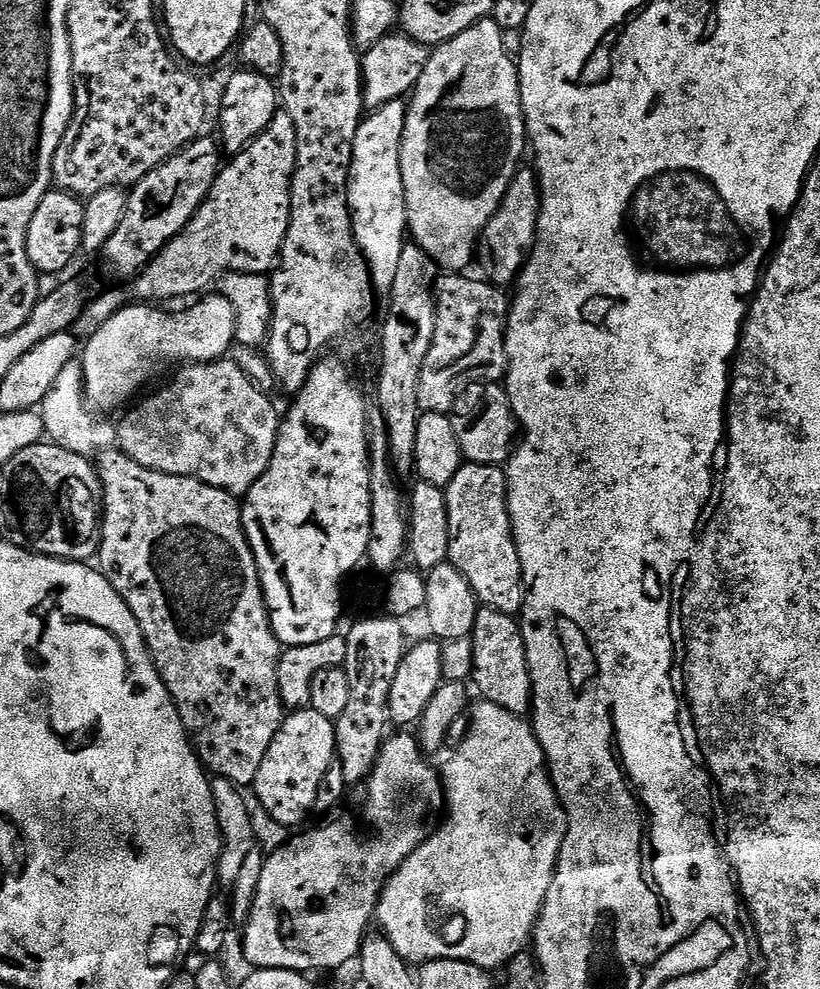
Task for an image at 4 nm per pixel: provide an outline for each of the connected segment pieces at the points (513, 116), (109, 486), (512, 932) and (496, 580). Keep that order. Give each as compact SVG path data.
M489 18L478 21L470 30L458 34L446 44L439 45L429 55L426 70L422 70L422 78L418 78L415 88L410 93L410 101L407 103L408 118L403 134L400 161L402 162L402 180L406 194L406 210L408 211L408 230L416 246L423 249L441 269L448 268L444 270L452 274L460 274L468 270L476 252L478 256L478 241L483 237L484 228L494 218L504 195L512 185L513 178L516 177L516 173L521 171L520 159L523 158L524 151L527 153L530 148L528 123L524 117L524 107L522 106L520 70L514 57L506 52L503 38L504 29L498 27L496 21Z
M119 450L99 453L98 471L100 486L104 490L98 553L99 571L104 573L104 577L108 579L110 586L114 586L116 593L124 599L126 606L130 606L130 614L134 614L142 630L144 640L148 644L148 652L156 663L156 669L170 698L176 704L176 709L180 711L182 726L188 732L188 738L192 741L192 747L196 749L196 757L200 759L200 763L213 777L229 780L237 786L255 785L258 770L262 770L262 758L266 758L266 750L270 750L270 742L274 742L274 734L278 734L286 709L278 694L278 662L282 645L272 629L268 607L264 601L264 591L260 585L260 571L244 533L244 523L240 513L241 501L226 490L204 484L189 476L175 476L150 470L134 462L134 458L130 458Z
M481 699L479 703L471 705L468 736L451 753L452 757L444 764L444 772L442 768L444 796L448 799L448 821L433 836L431 833L424 843L418 846L418 850L414 850L414 854L410 854L410 858L406 858L402 866L398 866L393 876L388 877L388 883L384 885L384 894L376 908L375 919L378 924L380 920L381 926L384 927L381 928L383 935L387 936L398 955L412 966L423 966L430 960L461 960L485 970L503 969L519 952L525 951L533 939L546 896L550 894L562 842L568 833L568 819L552 784L552 776L548 772L548 759L544 757L544 751L531 723L523 716L510 714L510 710L502 710L502 706L496 706L489 700Z
M466 462L450 478L444 497L450 514L448 563L461 572L481 605L515 617L524 607L526 589L508 509L507 471L498 464Z

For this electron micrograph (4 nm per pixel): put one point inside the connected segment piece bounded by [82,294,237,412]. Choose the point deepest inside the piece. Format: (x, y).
(125, 351)

